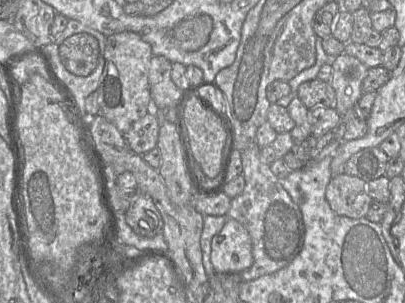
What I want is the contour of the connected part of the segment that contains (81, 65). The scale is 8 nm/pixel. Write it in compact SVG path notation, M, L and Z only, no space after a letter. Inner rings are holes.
M74 34L66 38L58 48L62 64L75 76L89 76L98 65L99 43L89 34Z

